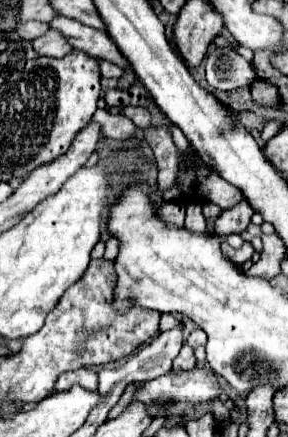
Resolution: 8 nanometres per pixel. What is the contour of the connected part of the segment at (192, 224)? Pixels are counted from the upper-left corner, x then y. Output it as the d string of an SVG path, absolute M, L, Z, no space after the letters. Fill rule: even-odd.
M187 204L187 216L185 216L185 228L195 234L207 234L205 218L201 214L201 204Z

